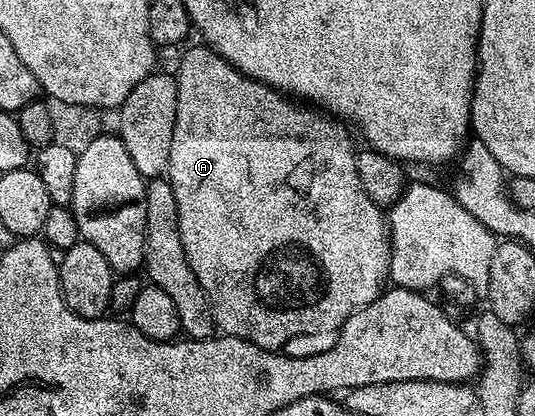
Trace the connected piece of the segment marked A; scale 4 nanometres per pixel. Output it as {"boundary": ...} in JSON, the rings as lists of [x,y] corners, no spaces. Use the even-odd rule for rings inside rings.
{"boundary":[[[197,44],[191,50],[182,54],[176,69],[176,128],[172,128],[172,156],[170,157],[170,168],[168,179],[176,196],[176,209],[179,213],[180,241],[184,246],[184,253],[196,280],[200,282],[200,288],[206,293],[210,303],[211,314],[214,317],[214,325],[227,338],[239,338],[255,342],[261,350],[277,351],[285,342],[293,338],[306,338],[309,334],[330,334],[341,331],[342,325],[353,316],[357,310],[363,310],[372,300],[376,300],[387,285],[390,276],[390,232],[387,219],[384,217],[383,207],[372,204],[368,200],[368,192],[360,184],[360,176],[356,176],[356,145],[350,139],[347,123],[339,120],[335,115],[322,108],[315,108],[310,104],[303,104],[293,97],[287,96],[283,91],[275,90],[272,86],[266,86],[257,82],[255,78],[249,78],[241,74],[236,67],[224,56],[220,56],[209,46]],[[218,208],[228,210],[242,210],[242,260],[234,260],[232,270],[222,270],[222,260],[218,260],[218,252],[222,254],[222,246],[202,246],[202,252],[196,254],[194,242],[230,242],[232,230],[238,228],[238,218],[218,220]]]}

